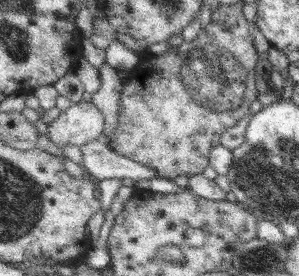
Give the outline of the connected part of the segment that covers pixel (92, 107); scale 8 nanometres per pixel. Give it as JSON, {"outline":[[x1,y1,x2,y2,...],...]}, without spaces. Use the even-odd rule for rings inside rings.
{"outline":[[82,101,71,104,48,128,50,133,47,136,57,147,63,149,70,144,83,148,103,139,104,114,93,102]]}

